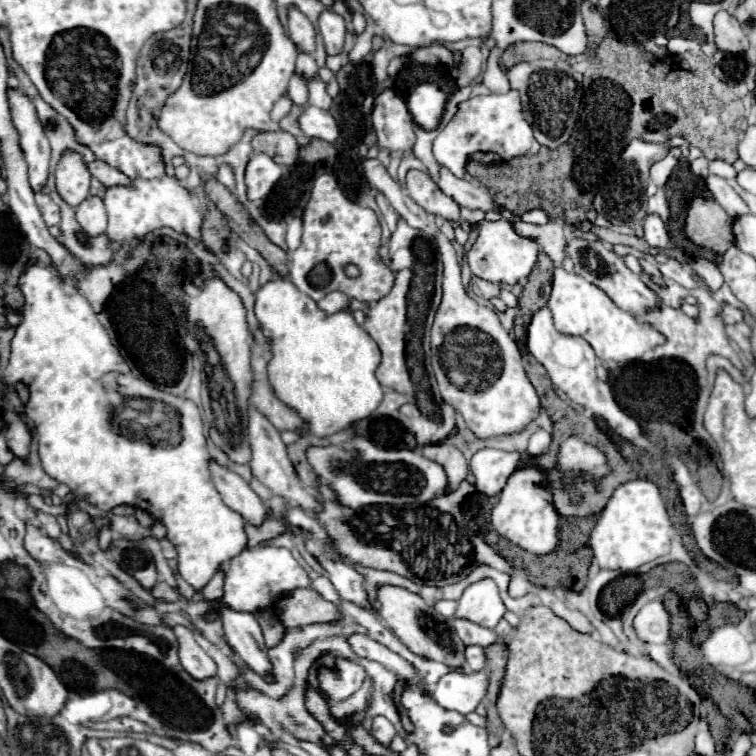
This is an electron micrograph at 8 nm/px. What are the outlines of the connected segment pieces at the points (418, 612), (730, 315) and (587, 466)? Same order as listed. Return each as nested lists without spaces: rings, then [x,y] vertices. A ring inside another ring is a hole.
[[[380,586],[378,588],[378,600],[382,604],[382,622],[388,626],[404,646],[408,646],[414,654],[426,658],[426,660],[438,660],[450,668],[462,668],[466,664],[464,656],[464,642],[460,642],[456,630],[432,608],[428,606],[418,594],[412,594],[404,588],[396,586]]]
[[[724,306],[722,308],[722,320],[724,320],[724,324],[744,322],[744,310],[740,310],[736,306]]]
[[[570,436],[560,446],[558,468],[572,470],[572,472],[582,474],[582,476],[588,474],[590,478],[602,478],[604,474],[608,474],[606,458],[594,446],[580,442],[576,436]]]

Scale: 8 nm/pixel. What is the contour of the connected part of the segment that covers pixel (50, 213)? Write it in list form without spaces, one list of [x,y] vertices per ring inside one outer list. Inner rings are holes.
[[[38,192],[38,194],[36,194],[36,206],[38,206],[38,210],[42,212],[42,218],[44,218],[46,226],[56,226],[56,224],[60,222],[58,206],[50,200],[50,196],[48,196],[48,194]]]

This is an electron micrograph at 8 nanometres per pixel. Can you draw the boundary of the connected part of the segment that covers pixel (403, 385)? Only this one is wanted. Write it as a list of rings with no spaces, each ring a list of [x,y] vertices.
[[[400,270],[396,272],[396,280],[392,290],[380,298],[378,302],[374,302],[366,314],[364,320],[364,330],[374,338],[374,342],[378,344],[380,352],[382,352],[382,362],[376,370],[376,378],[384,388],[392,388],[400,394],[414,394],[414,386],[410,382],[408,376],[408,368],[406,368],[406,360],[404,360],[404,334],[406,334],[406,292],[412,280],[412,270]]]

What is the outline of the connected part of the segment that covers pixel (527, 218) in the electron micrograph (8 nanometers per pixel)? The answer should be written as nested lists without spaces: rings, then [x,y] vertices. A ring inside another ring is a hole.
[[[530,210],[530,212],[524,212],[522,214],[522,222],[528,222],[528,224],[546,224],[548,222],[548,216],[544,210]]]

